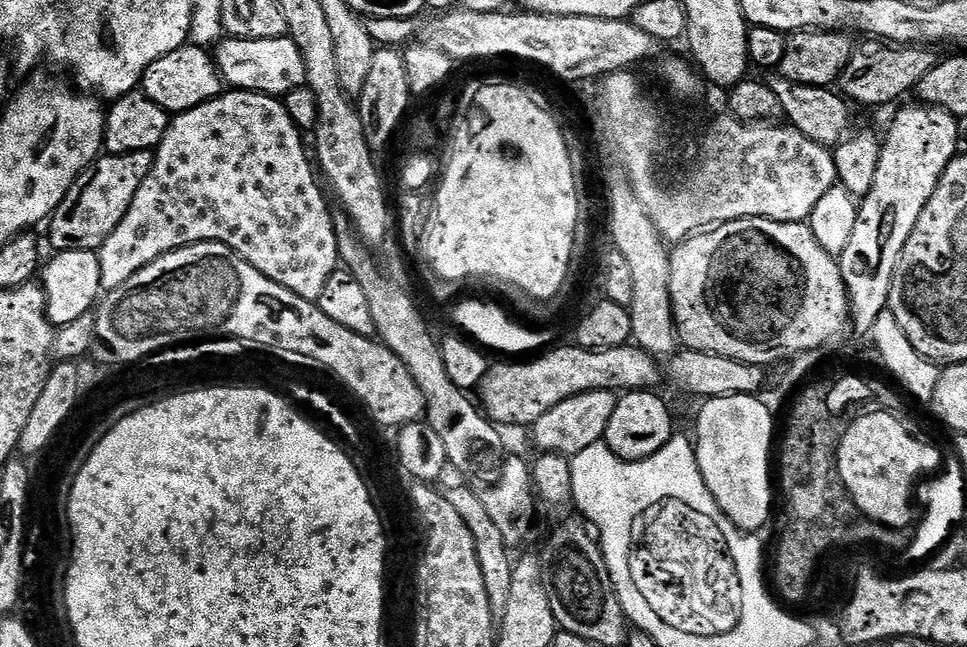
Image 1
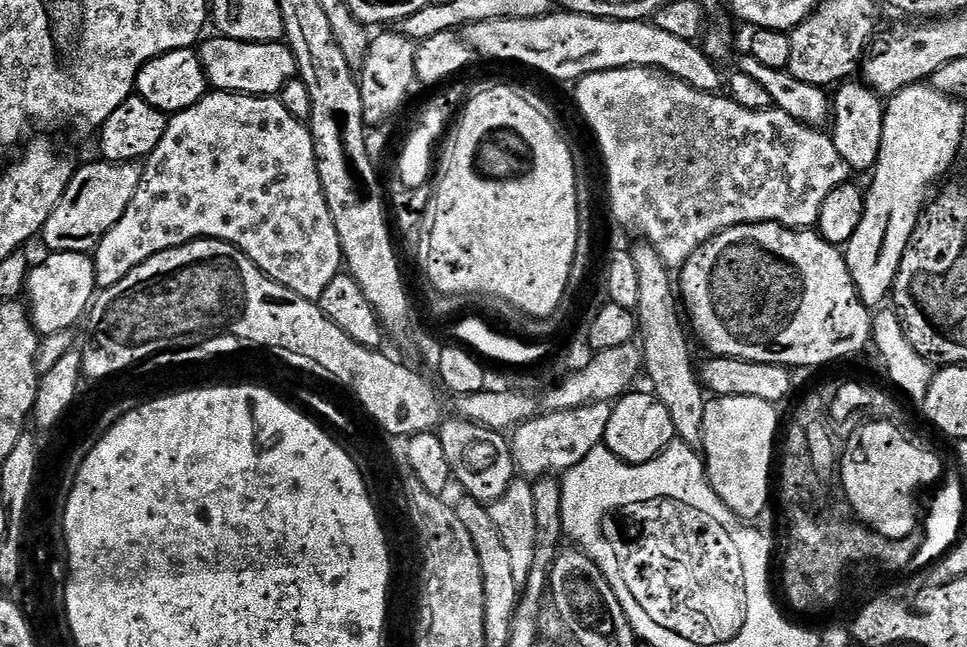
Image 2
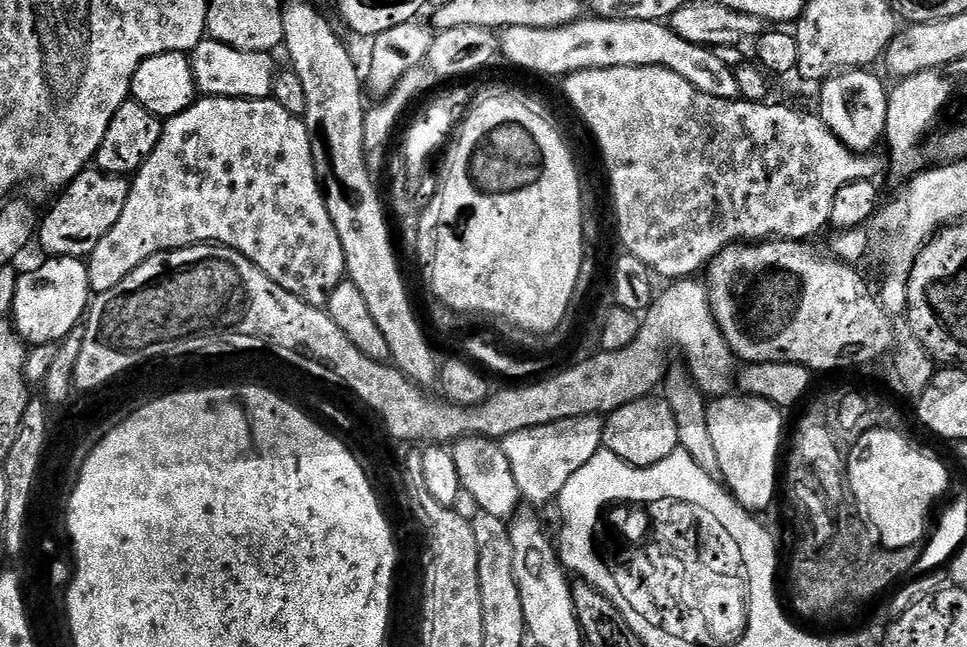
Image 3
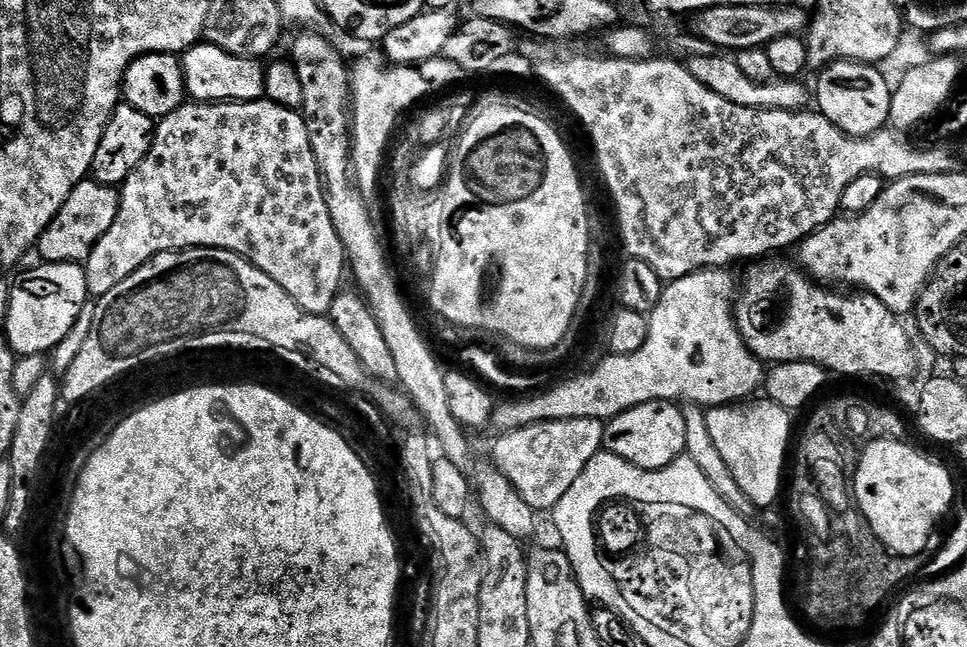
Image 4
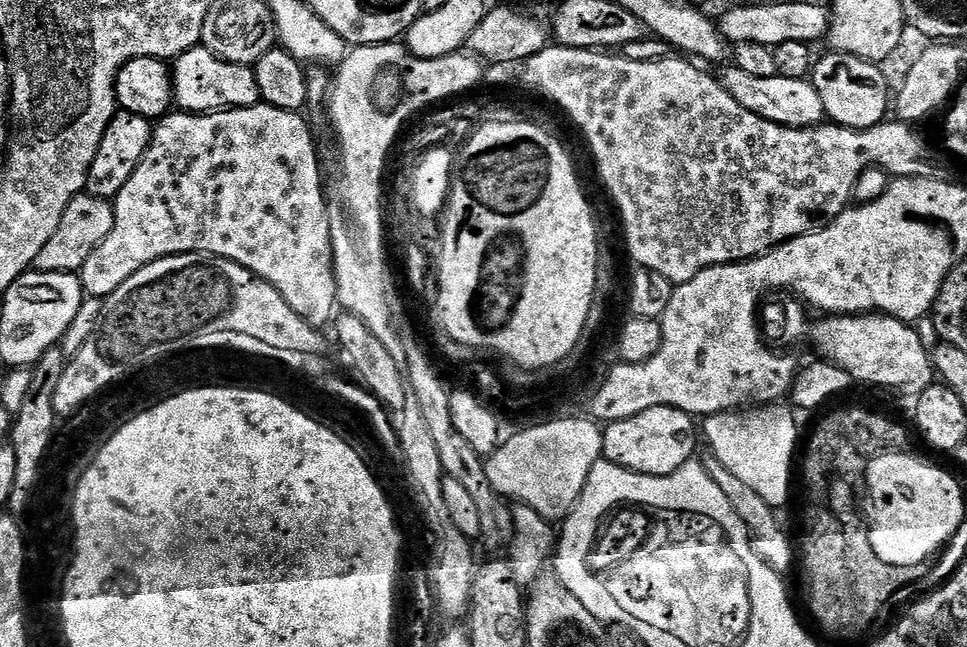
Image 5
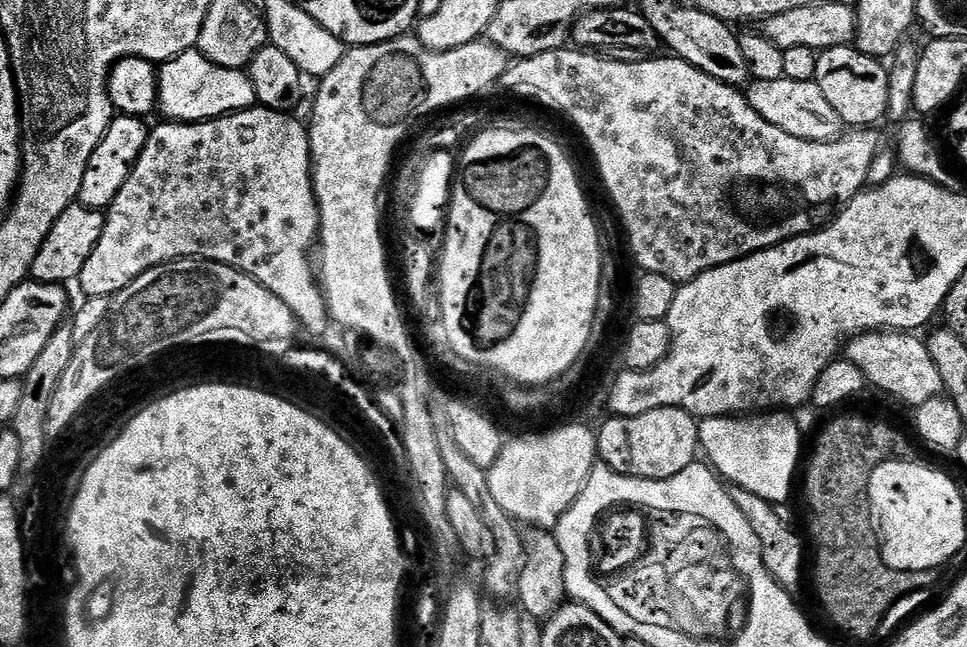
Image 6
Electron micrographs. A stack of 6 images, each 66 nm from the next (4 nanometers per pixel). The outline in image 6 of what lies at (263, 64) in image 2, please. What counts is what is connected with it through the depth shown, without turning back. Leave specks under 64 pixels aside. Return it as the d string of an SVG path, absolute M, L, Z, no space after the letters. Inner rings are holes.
M193 50L176 56L173 60L165 60L159 65L160 98L159 111L165 112L167 119L172 122L195 122L197 120L216 120L220 116L228 116L232 112L245 112L256 104L254 86L250 82L247 71L227 69L226 66L216 65L200 51Z

